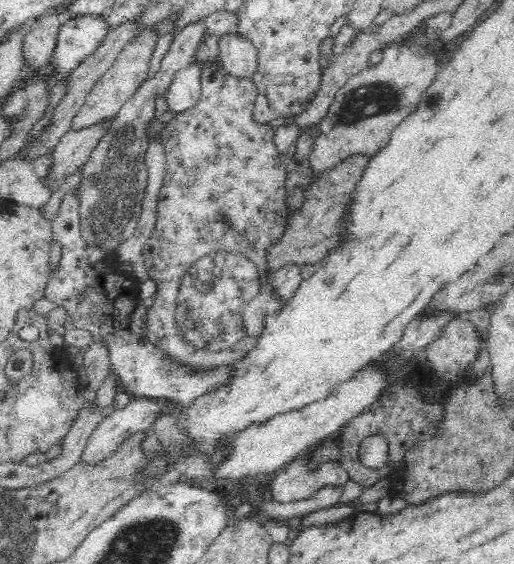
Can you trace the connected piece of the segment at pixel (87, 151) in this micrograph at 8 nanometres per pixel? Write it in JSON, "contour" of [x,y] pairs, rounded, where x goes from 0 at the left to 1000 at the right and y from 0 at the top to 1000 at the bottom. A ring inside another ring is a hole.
{"contour":[[[216,211],[177,225],[142,232],[136,229],[99,271],[99,301],[78,317],[91,337],[111,339],[130,314],[146,310],[175,282],[179,264],[187,261],[202,232],[214,223]]]}

